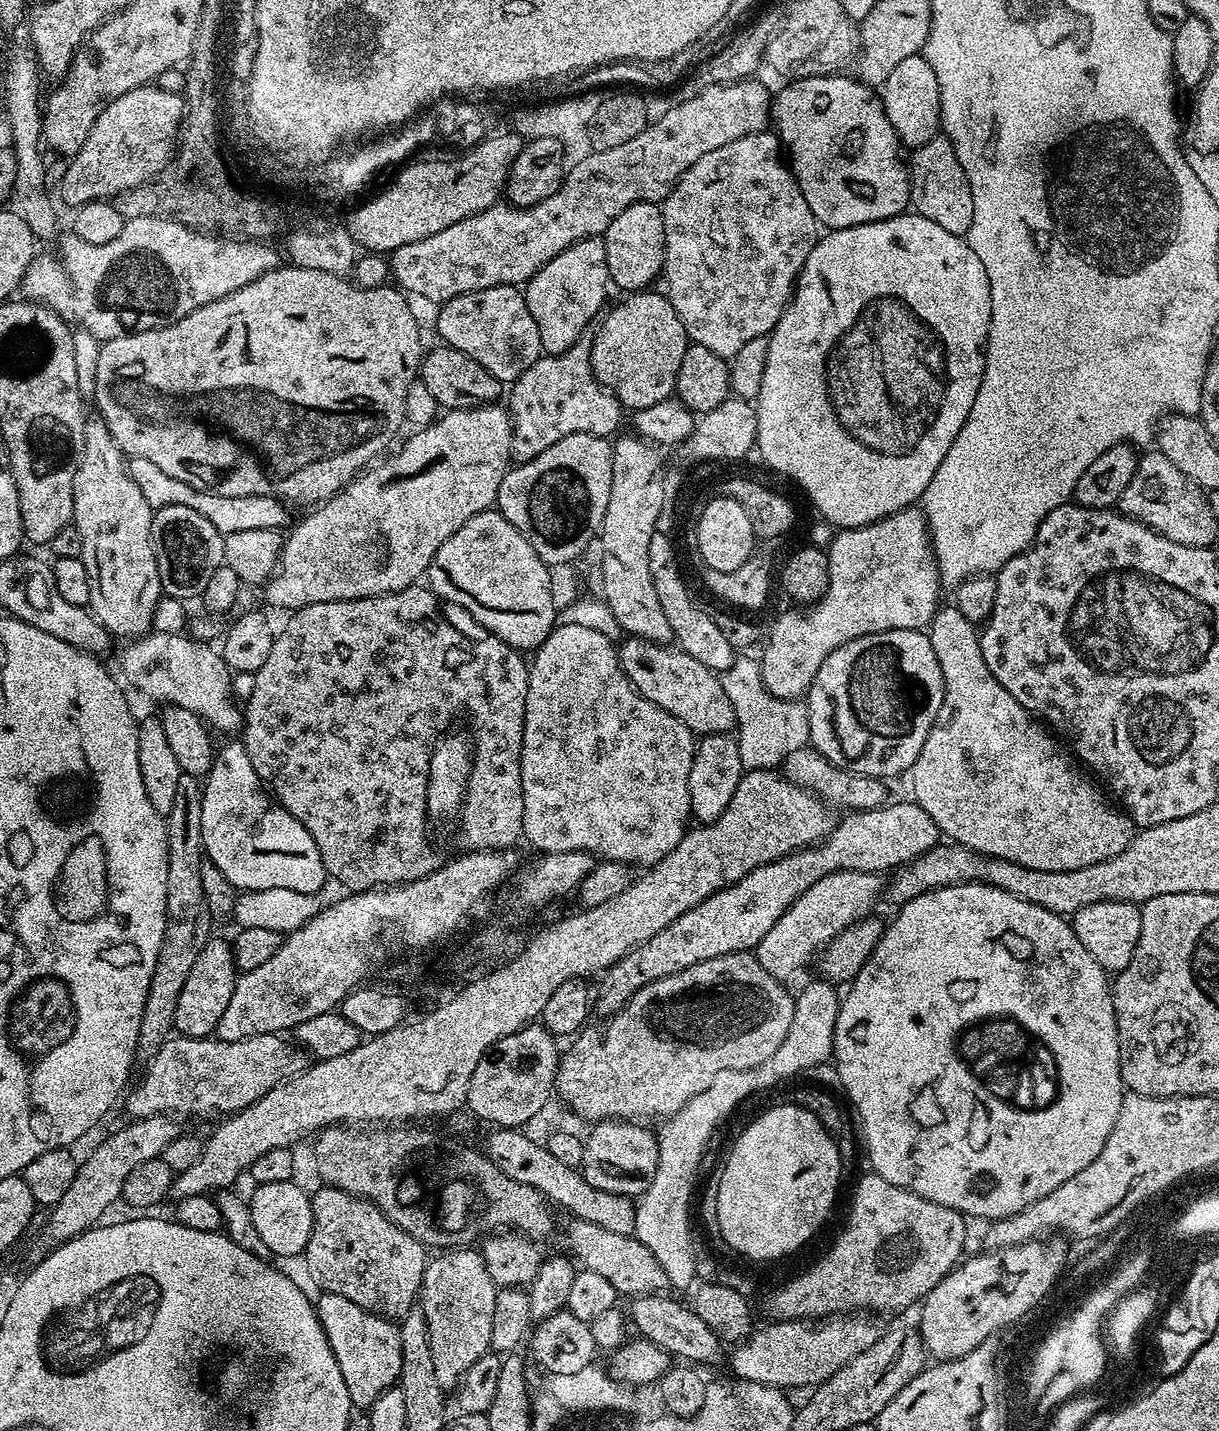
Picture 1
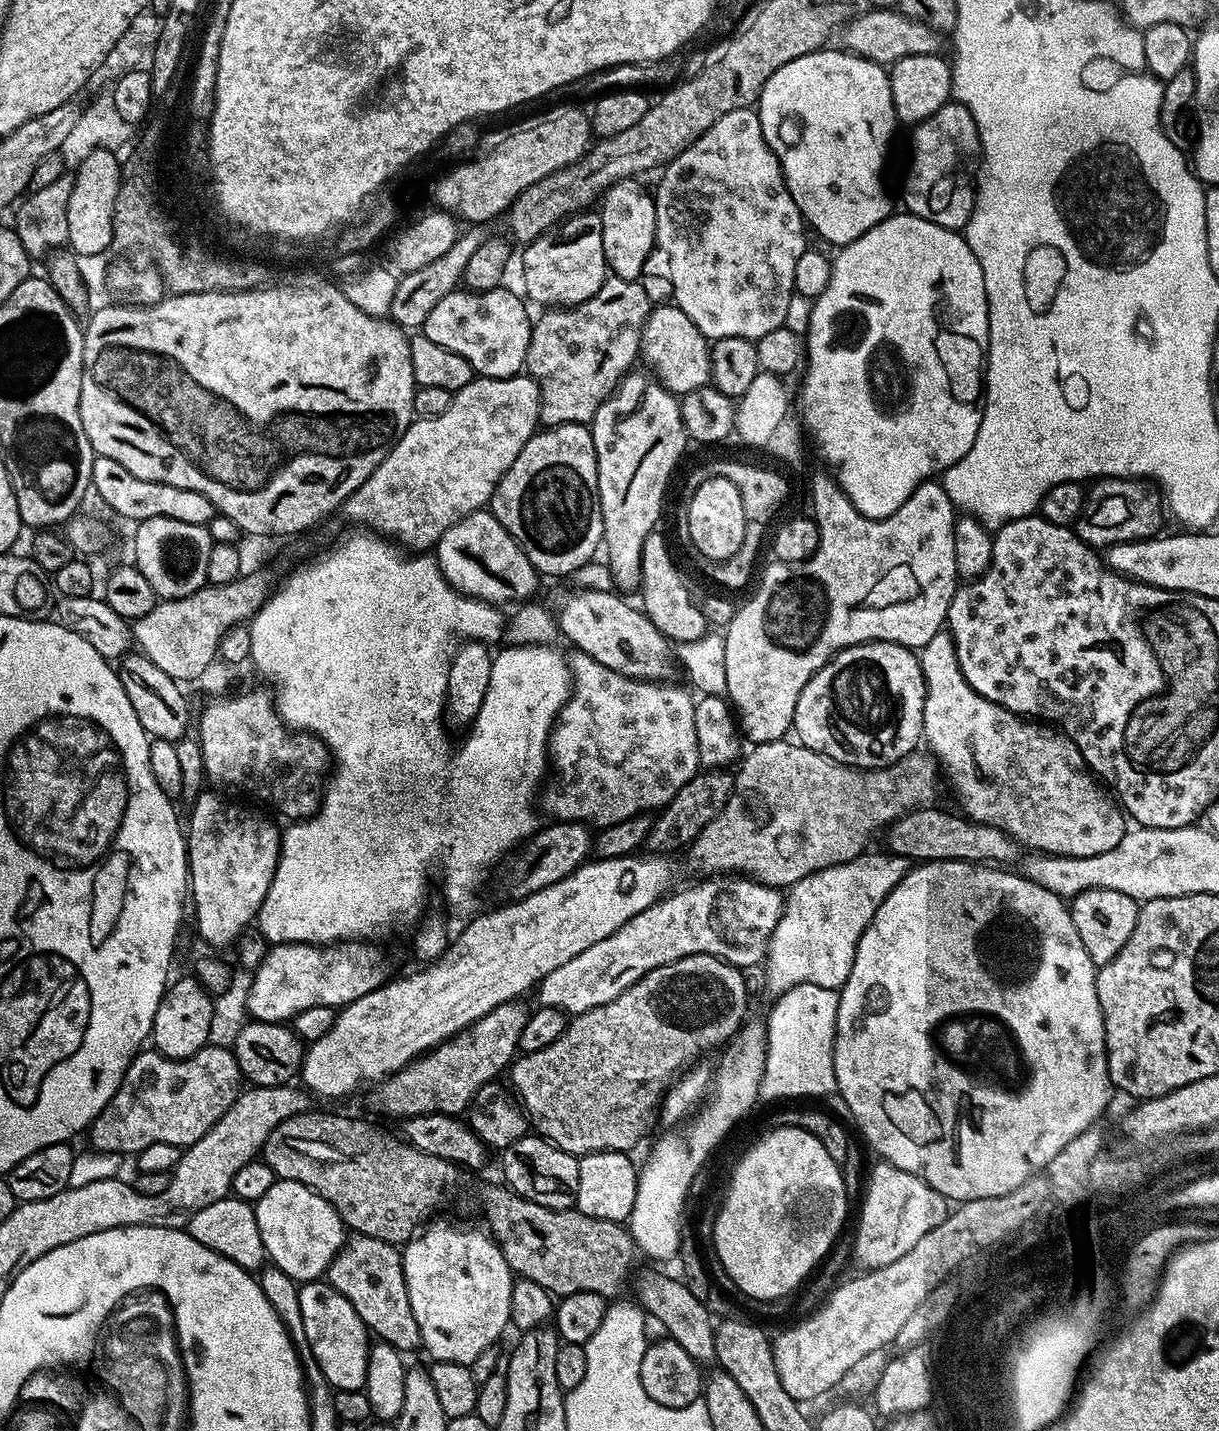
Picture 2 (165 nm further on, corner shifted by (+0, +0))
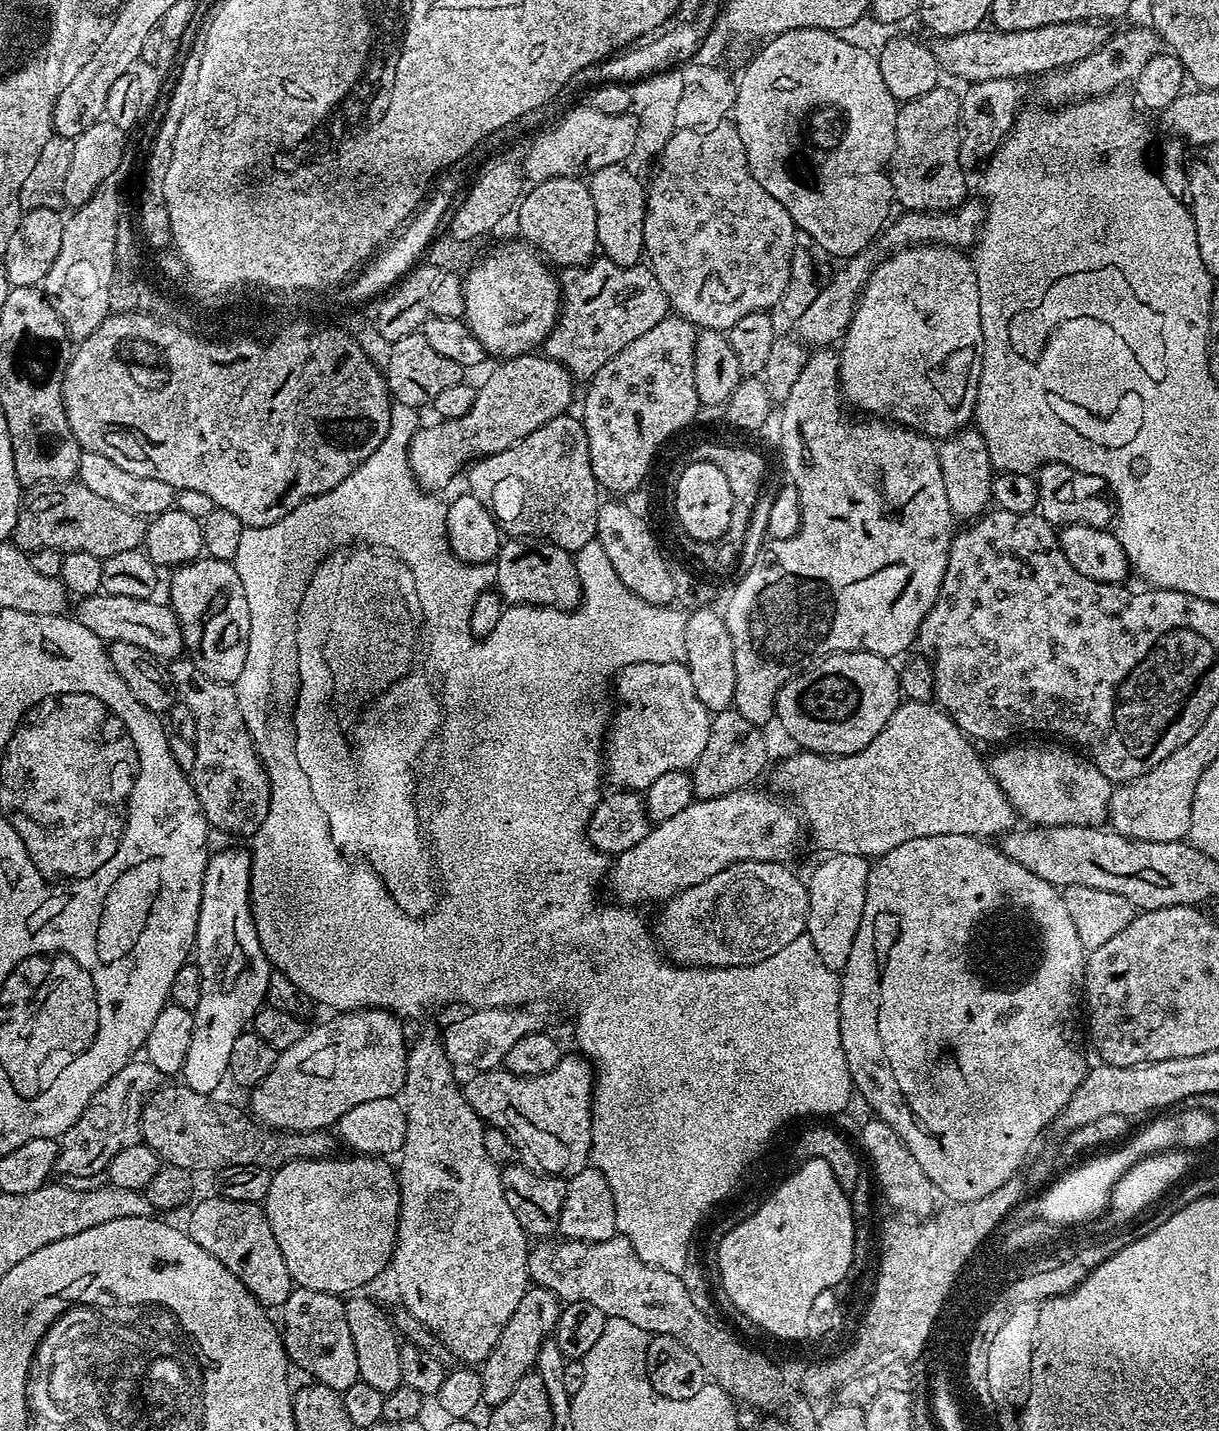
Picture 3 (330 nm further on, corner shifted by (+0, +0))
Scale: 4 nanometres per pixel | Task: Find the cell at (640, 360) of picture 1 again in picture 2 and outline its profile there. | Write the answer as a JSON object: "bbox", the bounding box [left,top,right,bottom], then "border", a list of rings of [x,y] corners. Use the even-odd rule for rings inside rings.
{"bbox":[640,302,712,398],"border":[[[667,302],[653,307],[648,314],[644,329],[640,331],[642,360],[651,369],[657,380],[677,397],[683,398],[687,392],[705,387],[712,379],[710,366],[710,341],[686,318],[686,314],[675,303]]]}

